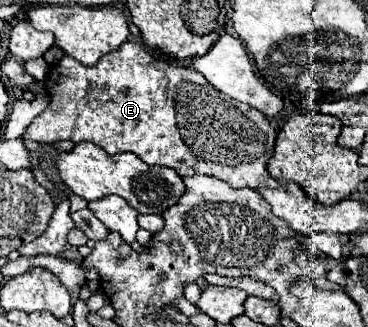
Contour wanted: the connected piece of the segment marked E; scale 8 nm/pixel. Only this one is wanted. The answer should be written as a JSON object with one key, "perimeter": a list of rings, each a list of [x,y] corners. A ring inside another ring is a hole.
{"perimeter":[[[123,42],[119,50],[105,54],[99,58],[95,66],[85,66],[81,62],[75,62],[71,56],[63,56],[47,74],[45,78],[45,92],[49,96],[49,106],[35,116],[35,120],[27,126],[23,132],[23,140],[35,140],[35,142],[61,142],[71,140],[75,144],[79,142],[93,142],[101,146],[107,154],[121,154],[121,152],[135,152],[145,164],[149,166],[169,166],[173,168],[181,178],[191,174],[207,174],[215,176],[219,180],[225,180],[231,188],[279,188],[281,184],[269,176],[267,162],[269,156],[263,152],[259,160],[251,160],[251,164],[235,164],[235,168],[227,168],[227,164],[207,164],[207,160],[199,160],[199,156],[191,156],[191,148],[183,144],[183,136],[179,136],[179,128],[175,128],[175,104],[171,104],[171,64],[166,60],[157,60],[155,56],[143,45],[135,42]]]}

